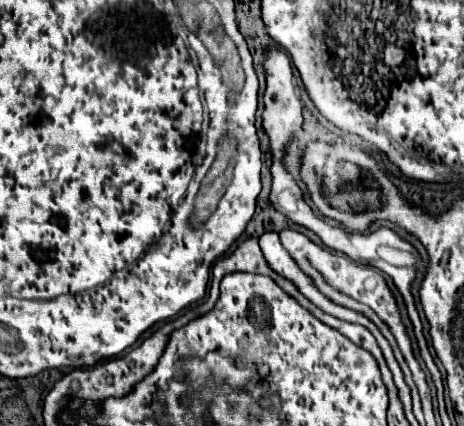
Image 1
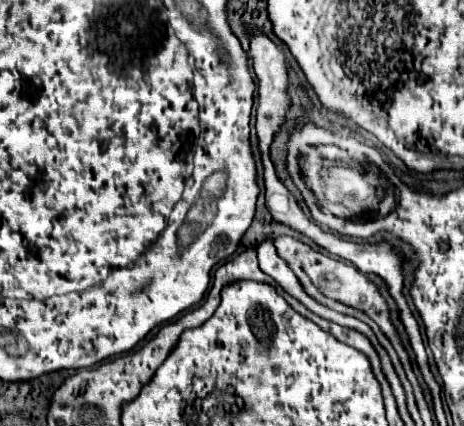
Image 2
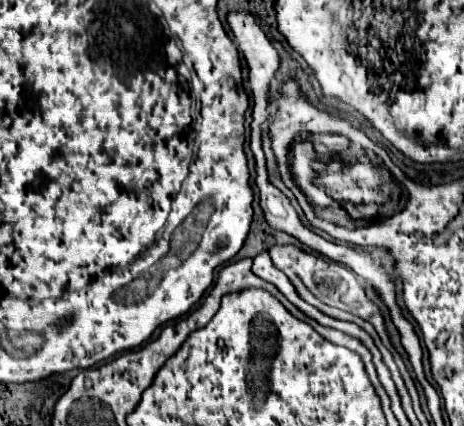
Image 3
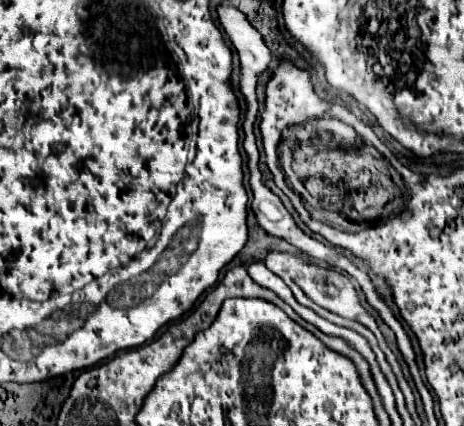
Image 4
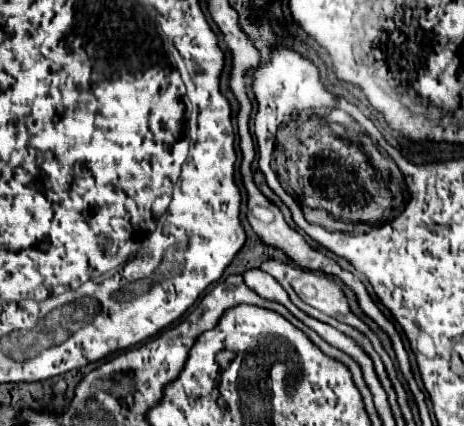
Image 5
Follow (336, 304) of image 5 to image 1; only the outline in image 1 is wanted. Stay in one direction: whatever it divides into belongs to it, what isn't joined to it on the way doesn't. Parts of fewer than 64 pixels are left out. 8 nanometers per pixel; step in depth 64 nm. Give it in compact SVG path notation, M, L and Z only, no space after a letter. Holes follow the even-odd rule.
M282 230L282 232L280 232L280 242L282 242L282 246L284 246L286 252L294 252L294 254L290 254L292 260L296 262L303 272L312 278L314 284L324 296L332 298L332 296L336 294L336 290L338 290L338 292L344 292L346 296L350 296L350 298L354 298L354 300L366 304L362 314L366 314L376 326L378 326L378 322L384 322L384 324L386 324L384 330L382 330L382 328L378 328L378 330L384 332L388 344L394 348L394 356L396 356L400 368L404 370L404 374L410 374L410 370L412 370L412 378L414 378L414 384L418 386L420 398L430 396L430 390L428 390L428 384L426 384L426 376L424 376L424 372L420 370L420 366L418 366L418 362L416 362L416 358L414 358L414 354L412 354L410 338L408 338L406 328L404 328L404 324L402 324L402 318L400 318L400 312L398 312L396 300L394 300L392 292L388 290L384 278L382 278L374 268L364 268L362 264L356 264L354 260L348 260L348 258L346 258L344 254L340 254L340 252L332 252L332 250L328 250L328 248L324 248L324 246L316 246L314 242L310 242L310 240L308 240L304 234L300 234L300 232L294 232L294 230ZM306 258L308 258L308 260L306 260ZM310 264L312 264L322 276L310 266ZM322 278L324 278L326 282L324 282ZM328 284L330 284L332 288L330 288ZM334 288L336 288L336 290L334 290ZM368 306L370 306L378 316L372 314L372 310L370 310ZM388 328L390 328L390 330L388 330ZM392 334L394 334L394 336L392 336ZM394 338L396 338L396 340L394 340ZM396 342L398 342L398 346L400 346L400 350L402 350L402 354L404 354L406 362L404 362L404 358L402 358L402 354L400 354L400 350L398 350L398 346L396 346ZM406 364L408 364L408 366L406 366ZM408 368L410 368L410 370L408 370Z

